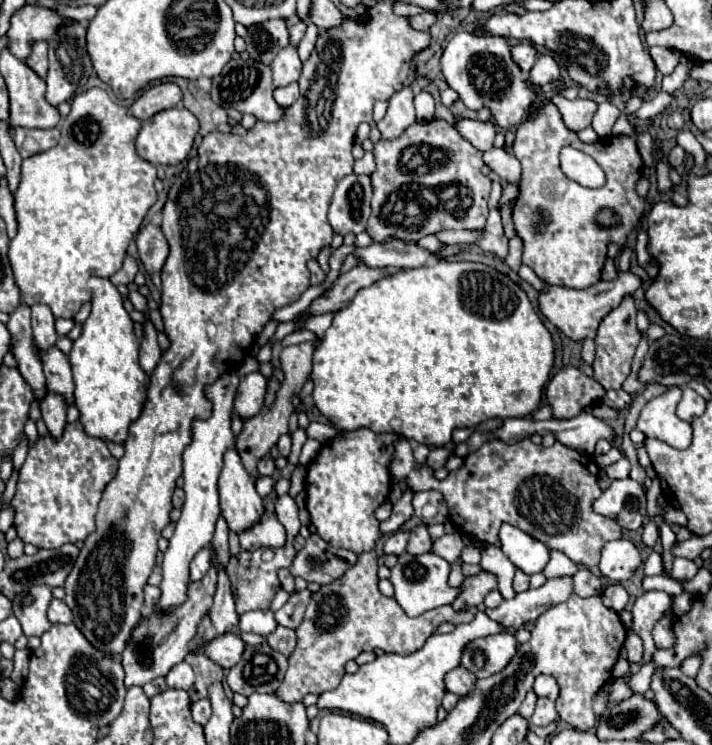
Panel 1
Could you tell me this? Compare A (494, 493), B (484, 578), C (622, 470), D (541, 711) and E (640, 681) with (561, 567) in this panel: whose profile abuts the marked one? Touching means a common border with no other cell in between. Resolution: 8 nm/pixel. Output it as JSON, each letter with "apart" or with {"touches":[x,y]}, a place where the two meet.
{"A":{"touches":[565,555]},"B":"apart","C":"apart","D":"apart","E":"apart"}

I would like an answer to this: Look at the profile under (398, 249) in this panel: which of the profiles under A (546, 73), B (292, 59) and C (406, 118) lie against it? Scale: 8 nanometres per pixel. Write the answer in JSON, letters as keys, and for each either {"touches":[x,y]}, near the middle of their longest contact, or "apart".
{"A":"apart","B":"apart","C":"apart"}

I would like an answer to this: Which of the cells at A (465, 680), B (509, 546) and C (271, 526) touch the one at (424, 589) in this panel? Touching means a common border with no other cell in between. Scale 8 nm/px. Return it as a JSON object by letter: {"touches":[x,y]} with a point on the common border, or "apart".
{"A":"apart","B":"apart","C":"apart"}

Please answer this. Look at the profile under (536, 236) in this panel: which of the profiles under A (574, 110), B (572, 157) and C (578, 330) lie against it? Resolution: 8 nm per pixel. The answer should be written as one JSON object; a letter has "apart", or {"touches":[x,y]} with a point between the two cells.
{"A":{"touches":[561,116]},"B":{"touches":[591,158]},"C":{"touches":[571,286]}}

